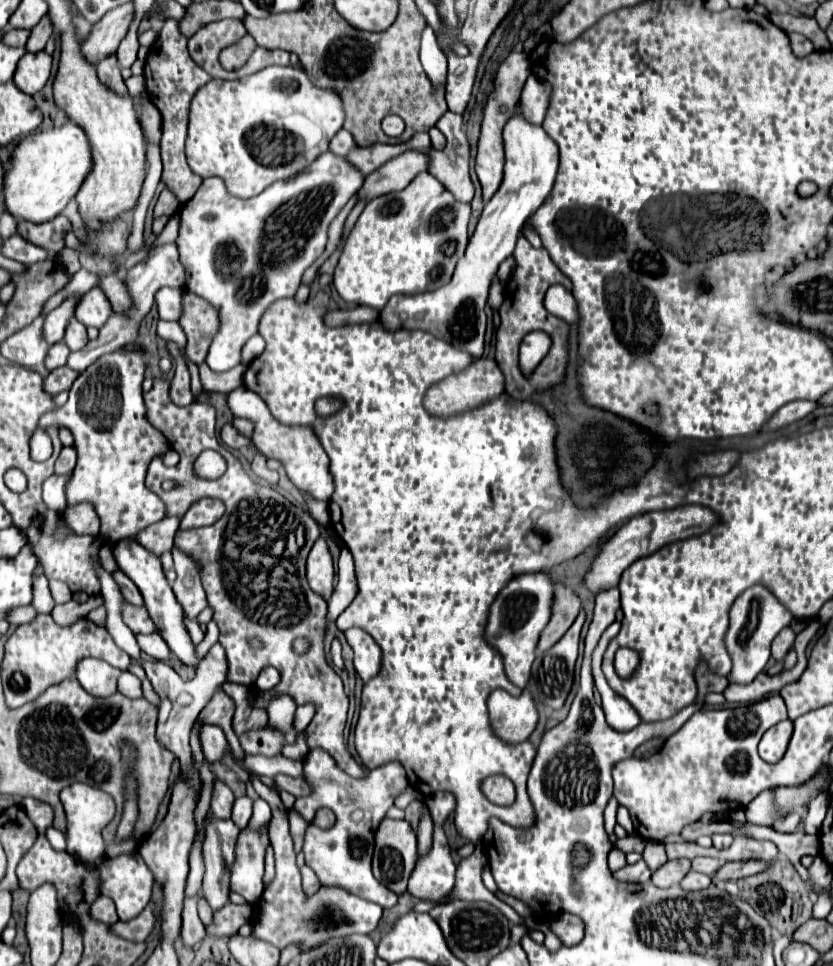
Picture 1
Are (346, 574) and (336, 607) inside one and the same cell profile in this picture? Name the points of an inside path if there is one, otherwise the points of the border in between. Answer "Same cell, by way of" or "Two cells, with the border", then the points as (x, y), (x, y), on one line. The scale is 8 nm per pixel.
Same cell, by way of (346, 587)

